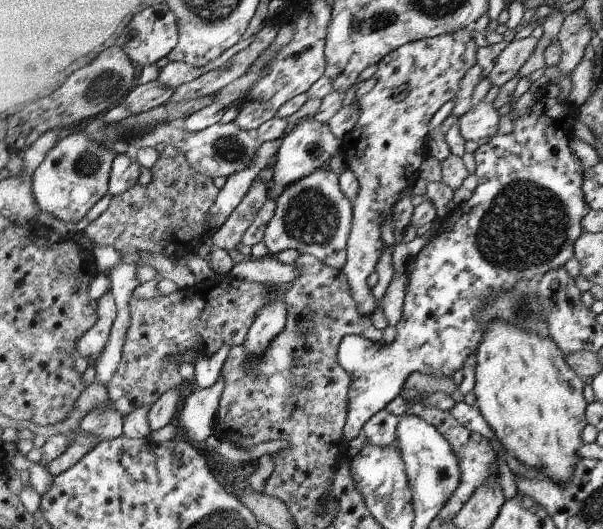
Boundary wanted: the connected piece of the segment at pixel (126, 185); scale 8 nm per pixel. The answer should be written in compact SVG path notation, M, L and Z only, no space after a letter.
M120 153L114 162L112 178L110 178L110 192L115 197L132 190L142 176L142 164L134 160L130 153Z

